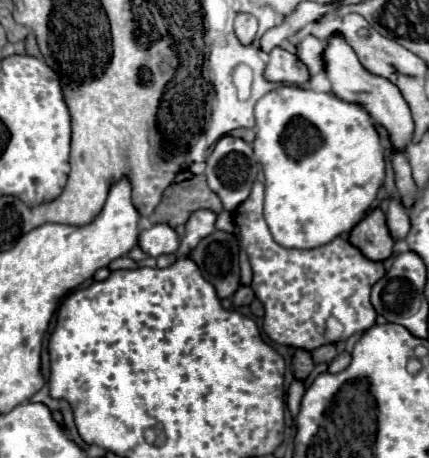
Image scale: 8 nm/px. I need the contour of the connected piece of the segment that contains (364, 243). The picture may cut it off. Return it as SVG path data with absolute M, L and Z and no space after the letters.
M381 208L369 212L351 232L351 244L361 248L369 260L387 260L393 254L393 236L387 230Z

